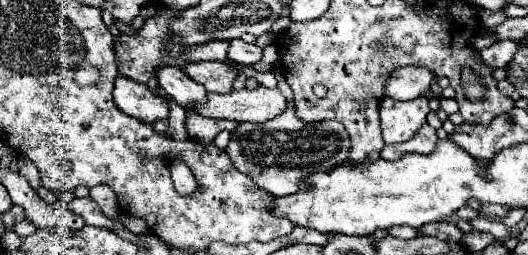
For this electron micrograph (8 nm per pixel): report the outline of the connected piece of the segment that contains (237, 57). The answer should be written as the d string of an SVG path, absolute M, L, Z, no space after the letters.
M234 39L234 41L230 41L228 57L230 57L232 61L238 61L238 63L254 65L256 61L260 61L260 57L262 57L262 49L260 49L258 45L246 43L246 41L242 41L242 39Z

